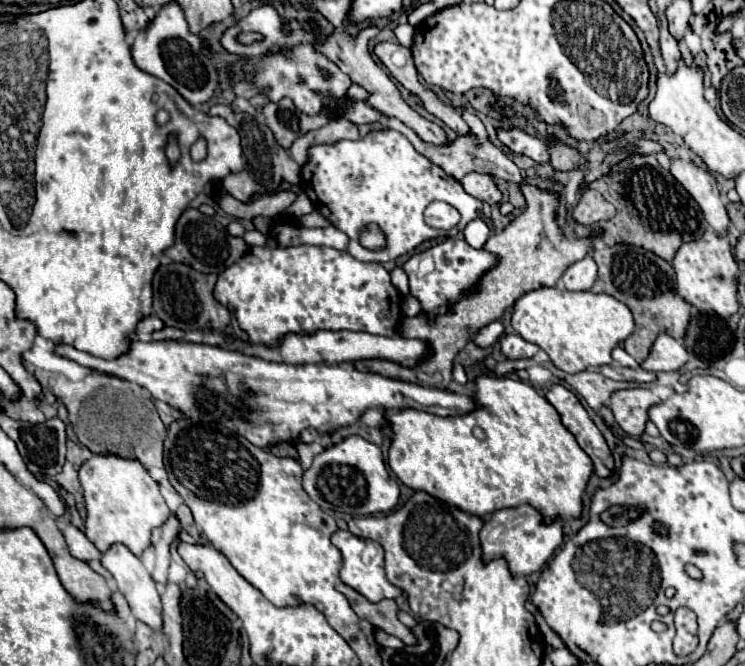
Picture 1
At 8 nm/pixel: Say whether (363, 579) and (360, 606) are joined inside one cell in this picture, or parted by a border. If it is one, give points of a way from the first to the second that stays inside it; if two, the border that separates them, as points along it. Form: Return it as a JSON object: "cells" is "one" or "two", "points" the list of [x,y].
{"cells":"two","points":[[340,581],[360,593],[360,595],[363,595],[369,602],[375,604],[384,599],[398,600]]}

